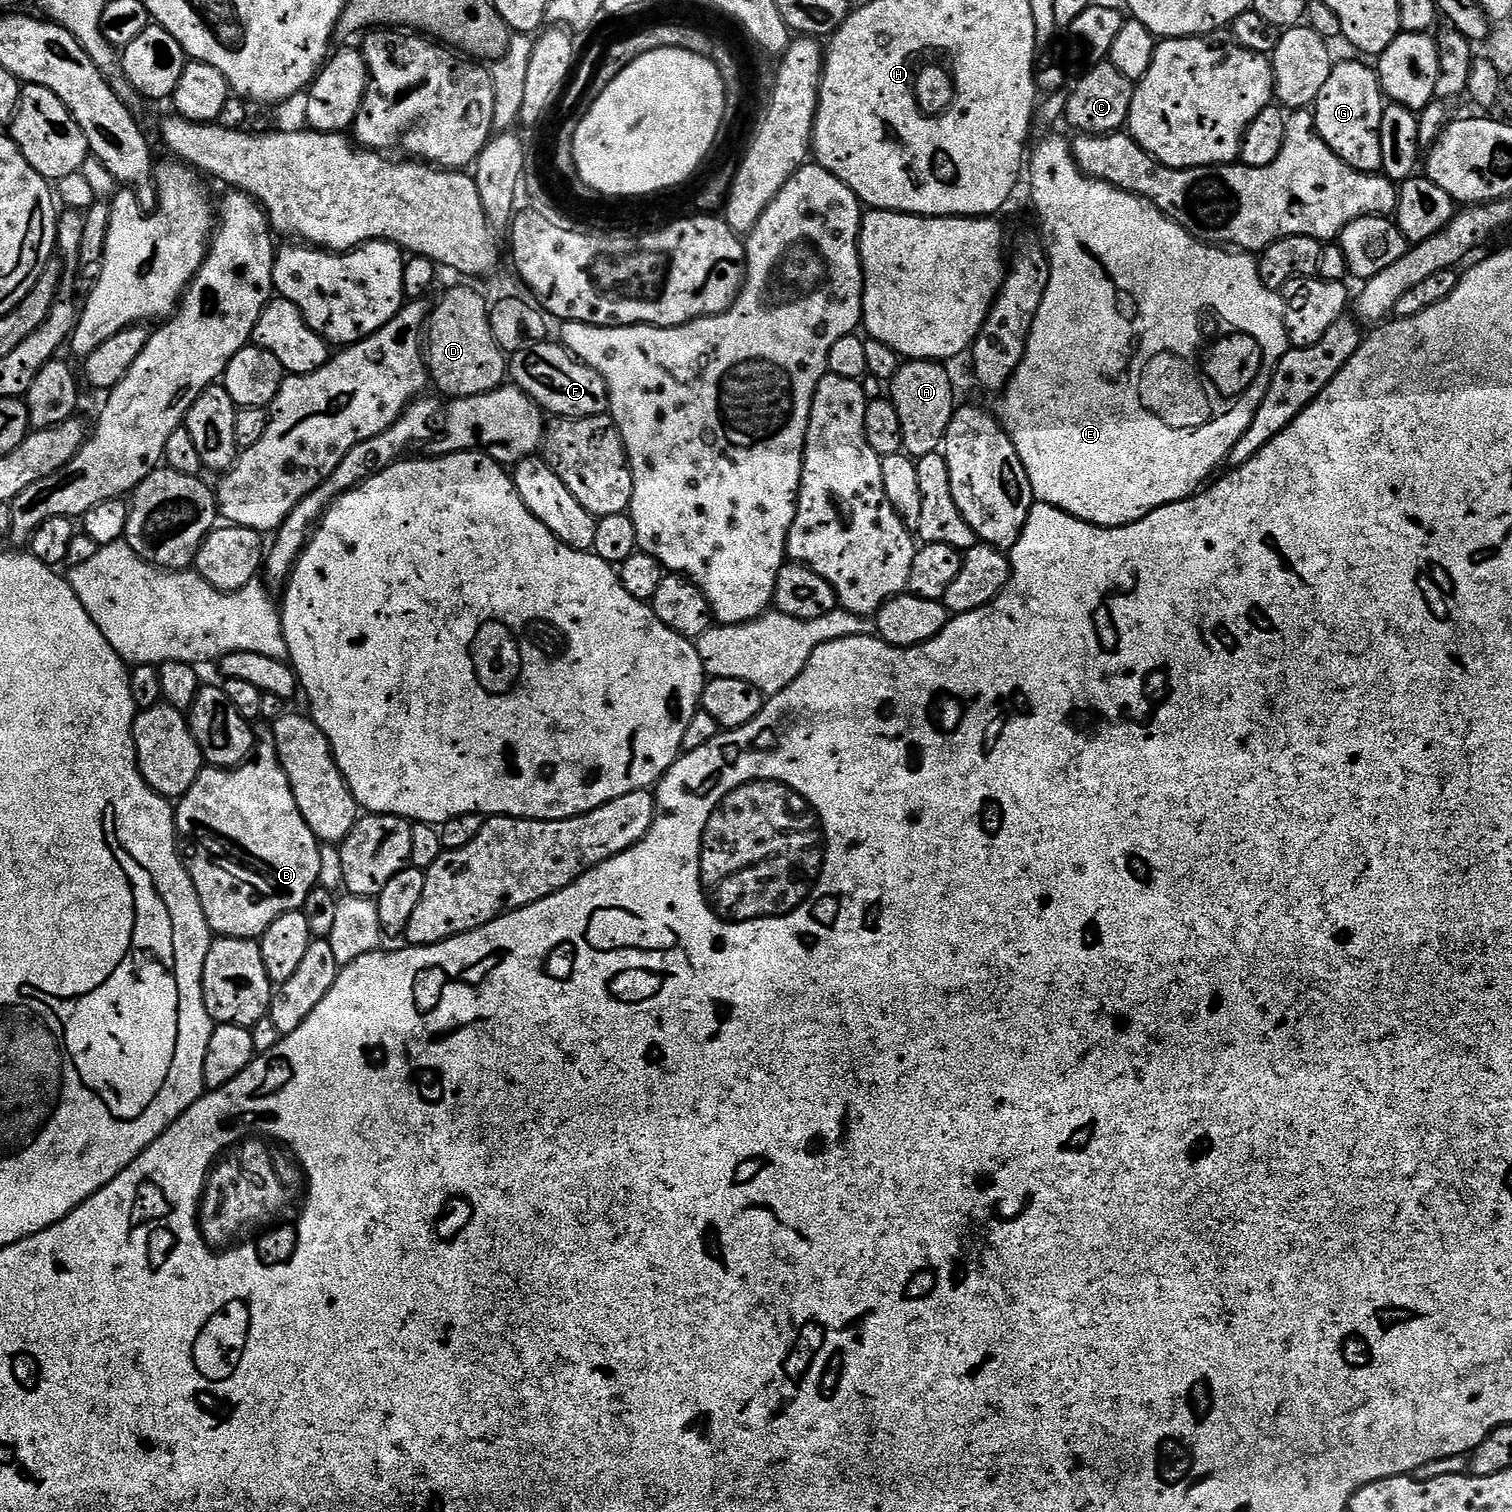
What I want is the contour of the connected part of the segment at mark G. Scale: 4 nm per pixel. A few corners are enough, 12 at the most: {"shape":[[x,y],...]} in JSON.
{"shape":[[1333,67],[1316,129],[1346,166],[1382,169],[1377,69]]}

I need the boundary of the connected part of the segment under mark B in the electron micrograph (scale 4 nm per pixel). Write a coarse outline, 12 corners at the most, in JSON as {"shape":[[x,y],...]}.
{"shape":[[271,738],[174,811],[217,937],[256,940],[321,883]]}

